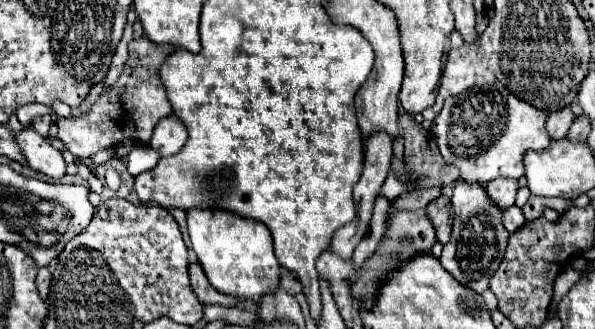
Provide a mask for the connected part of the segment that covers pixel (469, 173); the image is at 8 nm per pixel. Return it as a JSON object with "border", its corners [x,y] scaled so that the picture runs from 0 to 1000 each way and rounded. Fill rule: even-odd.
{"border":[[[834,246],[827,258],[793,264],[780,283],[770,283],[766,295],[753,295],[753,307],[746,307],[743,337],[733,350],[726,374],[726,404],[736,429],[743,477],[773,514],[776,544],[790,556],[820,556],[834,538],[874,544],[881,532],[881,502],[877,502],[881,465],[887,453],[921,453],[924,422],[914,392],[918,362],[921,343],[874,307],[867,289],[854,283],[854,271],[847,271],[847,258]]]}

